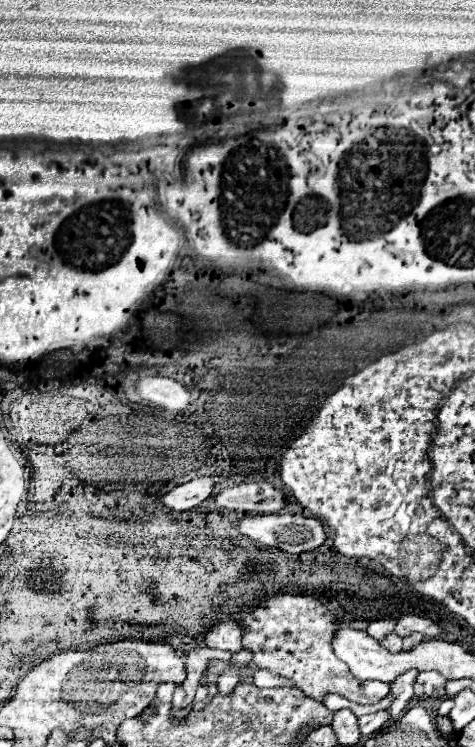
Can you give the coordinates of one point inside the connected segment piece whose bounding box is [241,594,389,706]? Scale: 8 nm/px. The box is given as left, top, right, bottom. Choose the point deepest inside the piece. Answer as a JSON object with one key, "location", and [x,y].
{"location":[290,635]}

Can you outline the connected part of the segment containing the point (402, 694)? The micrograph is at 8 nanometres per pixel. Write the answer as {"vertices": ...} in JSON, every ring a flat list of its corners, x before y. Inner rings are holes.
{"vertices":[[409,670,407,674,403,674,403,676,399,676,393,684,391,684,391,692,393,692,393,696,395,696,395,700,393,700,393,706,389,708,389,712,391,712,391,718,395,718,395,716,399,716,403,710,405,710,405,704,413,698,413,684,415,684,415,674,417,671]]}

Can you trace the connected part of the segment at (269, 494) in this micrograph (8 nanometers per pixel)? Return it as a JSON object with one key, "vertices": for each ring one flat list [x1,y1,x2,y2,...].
{"vertices":[[249,482,225,488,215,502,227,510,275,514,285,506,285,494,283,490,273,488,269,482]]}

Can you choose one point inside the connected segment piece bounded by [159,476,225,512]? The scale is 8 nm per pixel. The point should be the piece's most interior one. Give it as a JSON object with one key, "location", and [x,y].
{"location":[187,496]}

